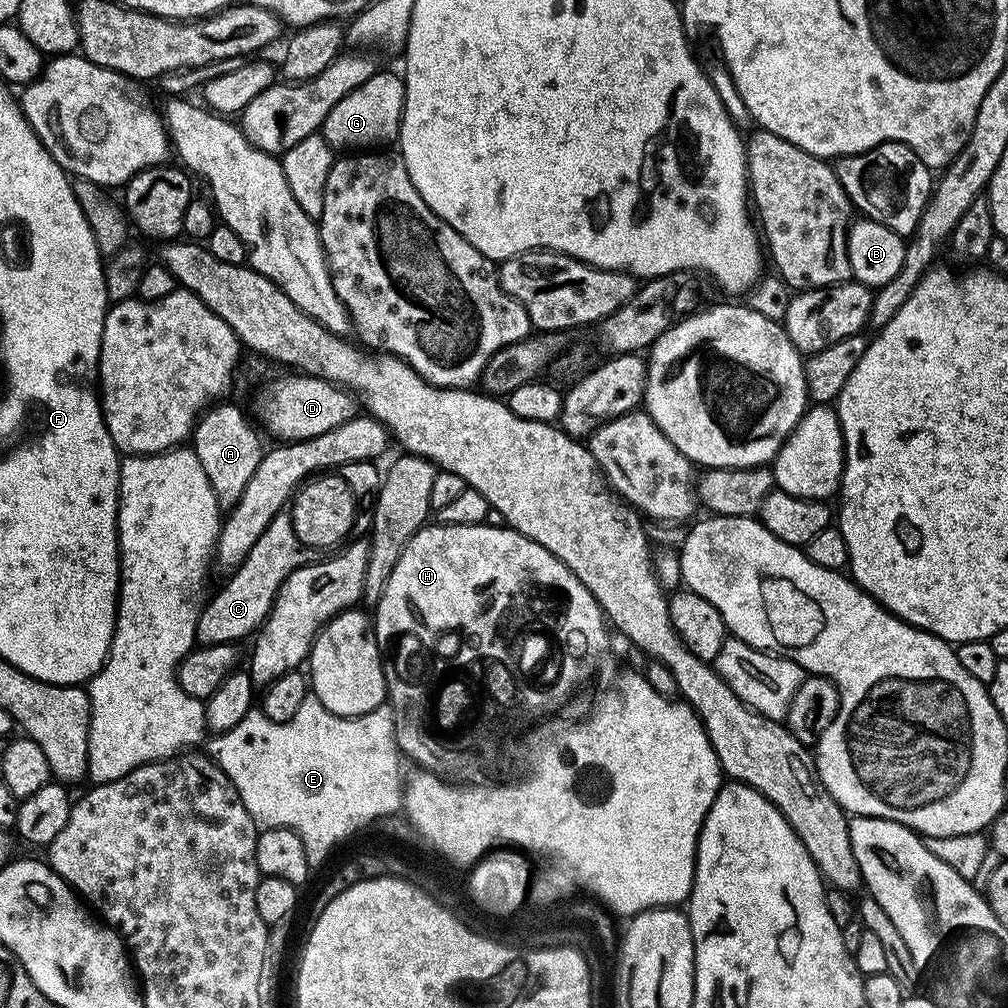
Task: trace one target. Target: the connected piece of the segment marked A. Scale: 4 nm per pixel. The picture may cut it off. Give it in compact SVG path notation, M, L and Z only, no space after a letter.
M224 402L213 403L200 413L196 427L192 429L190 447L198 454L198 462L202 462L206 478L210 478L210 486L221 509L229 510L242 498L243 491L246 490L247 483L258 468L266 448L265 445L260 445L261 433L254 427L251 419L248 421L244 417L244 412L238 405L220 403Z

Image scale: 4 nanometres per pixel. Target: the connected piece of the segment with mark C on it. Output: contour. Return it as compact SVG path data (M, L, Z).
M283 508L277 512L241 565L233 571L233 577L205 607L201 607L196 619L196 644L199 647L236 644L248 634L253 635L266 621L276 595L289 574L316 562L317 558L315 549L304 545L296 537L290 510Z

